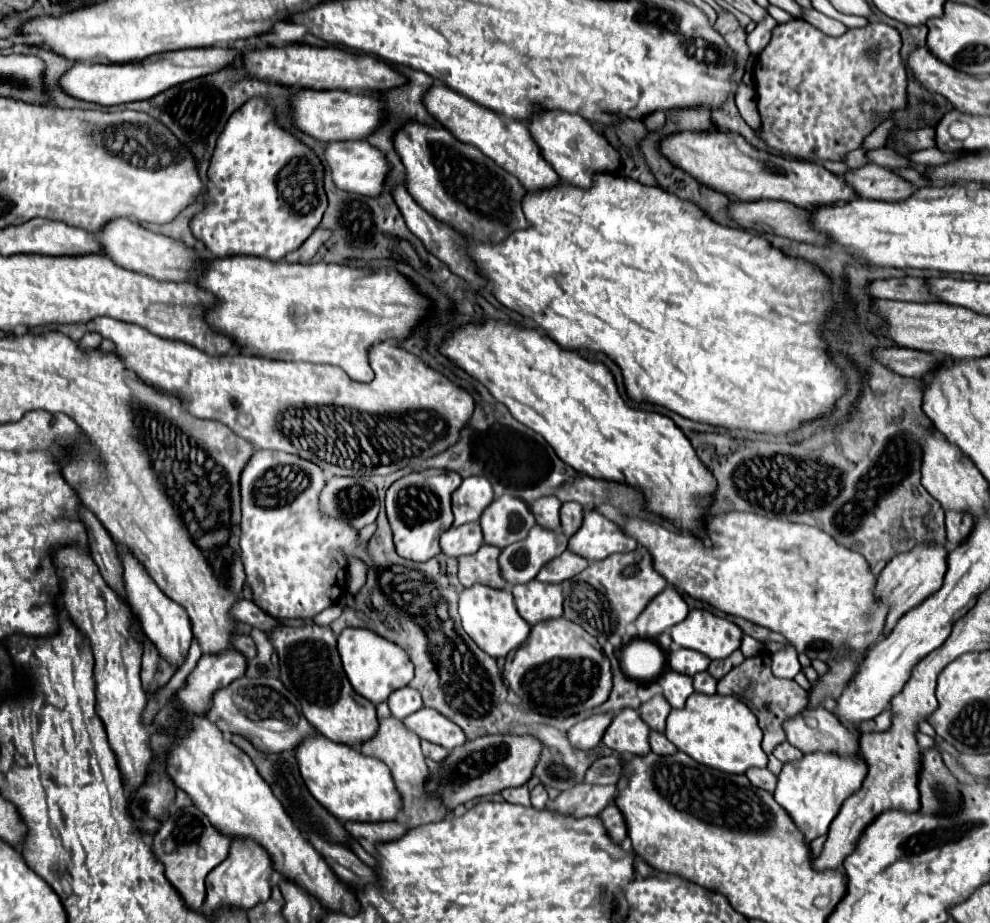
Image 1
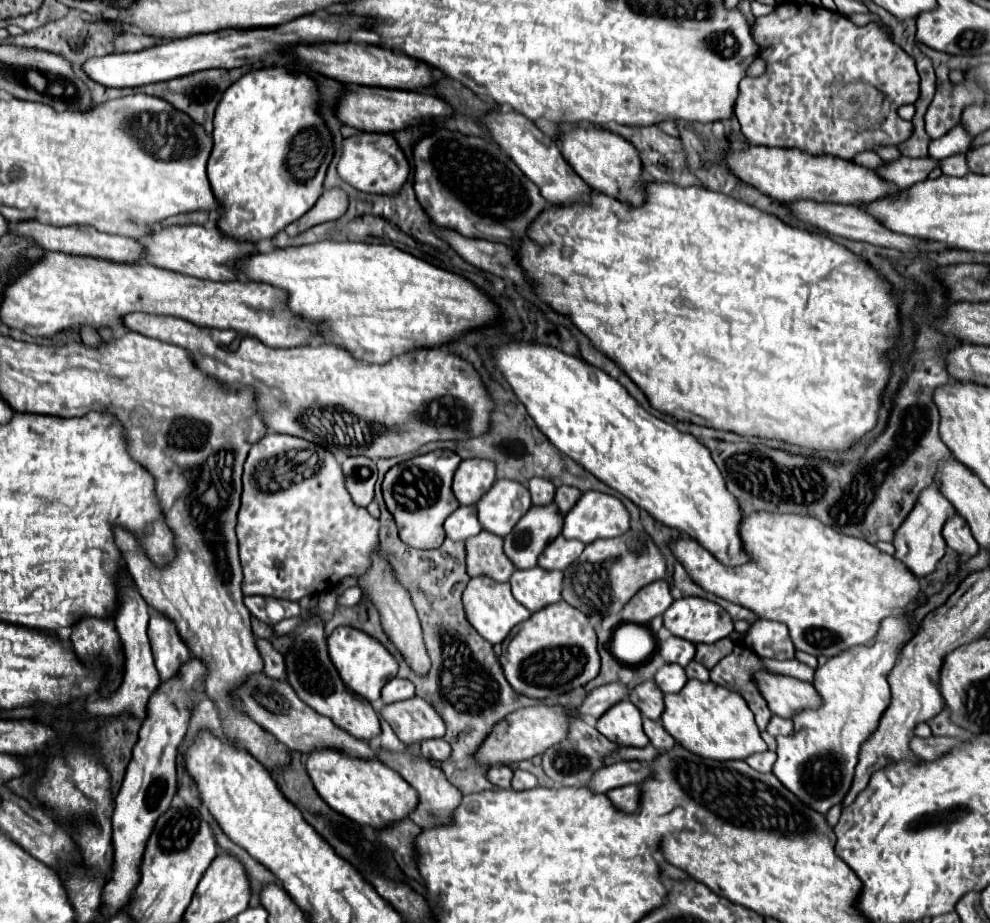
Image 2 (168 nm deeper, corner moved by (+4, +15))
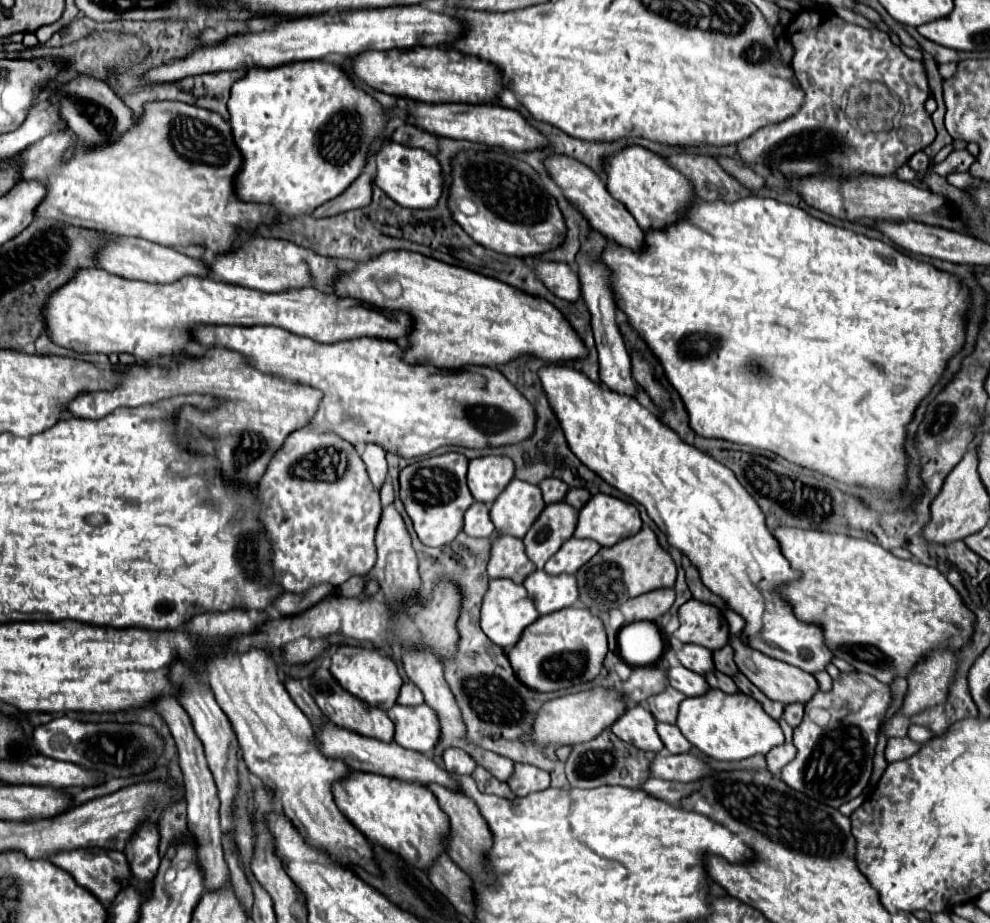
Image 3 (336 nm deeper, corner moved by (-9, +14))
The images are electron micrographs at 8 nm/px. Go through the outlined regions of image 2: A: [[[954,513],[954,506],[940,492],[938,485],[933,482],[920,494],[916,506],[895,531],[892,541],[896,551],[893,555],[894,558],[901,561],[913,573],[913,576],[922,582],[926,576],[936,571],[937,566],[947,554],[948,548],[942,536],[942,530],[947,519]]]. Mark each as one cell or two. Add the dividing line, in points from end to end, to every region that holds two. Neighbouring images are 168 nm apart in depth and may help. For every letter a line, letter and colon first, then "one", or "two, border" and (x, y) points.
A: one

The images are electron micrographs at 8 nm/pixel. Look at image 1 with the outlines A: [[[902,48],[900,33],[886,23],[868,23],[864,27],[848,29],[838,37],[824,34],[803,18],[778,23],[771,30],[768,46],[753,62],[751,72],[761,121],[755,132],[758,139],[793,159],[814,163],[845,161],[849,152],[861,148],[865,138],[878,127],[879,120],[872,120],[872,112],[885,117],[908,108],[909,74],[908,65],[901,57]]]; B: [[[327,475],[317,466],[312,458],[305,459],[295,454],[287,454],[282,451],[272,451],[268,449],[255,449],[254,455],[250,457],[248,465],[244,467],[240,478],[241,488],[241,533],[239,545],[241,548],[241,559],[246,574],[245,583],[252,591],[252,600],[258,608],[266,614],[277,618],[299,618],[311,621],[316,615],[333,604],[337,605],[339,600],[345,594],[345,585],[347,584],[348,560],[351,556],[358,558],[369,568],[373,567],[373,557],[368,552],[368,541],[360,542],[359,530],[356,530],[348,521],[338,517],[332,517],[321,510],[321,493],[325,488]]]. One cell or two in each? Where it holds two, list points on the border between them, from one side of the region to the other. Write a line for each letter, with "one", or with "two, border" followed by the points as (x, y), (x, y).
A: one
B: one

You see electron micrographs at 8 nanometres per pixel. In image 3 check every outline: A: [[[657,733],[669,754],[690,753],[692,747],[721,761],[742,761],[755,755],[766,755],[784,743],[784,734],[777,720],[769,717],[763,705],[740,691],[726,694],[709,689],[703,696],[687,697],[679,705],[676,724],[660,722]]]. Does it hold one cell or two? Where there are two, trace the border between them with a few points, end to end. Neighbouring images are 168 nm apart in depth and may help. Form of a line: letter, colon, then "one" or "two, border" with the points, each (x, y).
A: two, border (675, 725), (682, 735), (692, 746)

